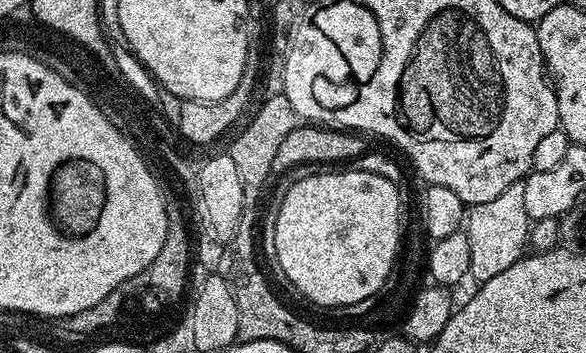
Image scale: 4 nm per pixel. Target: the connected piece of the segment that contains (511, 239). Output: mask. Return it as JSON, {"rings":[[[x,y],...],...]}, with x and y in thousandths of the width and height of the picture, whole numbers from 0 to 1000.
{"rings":[[[891,513],[867,527],[836,569],[807,578],[792,632],[792,657],[802,697],[800,782],[816,802],[836,793],[892,731],[906,635],[898,603],[896,524]]]}

